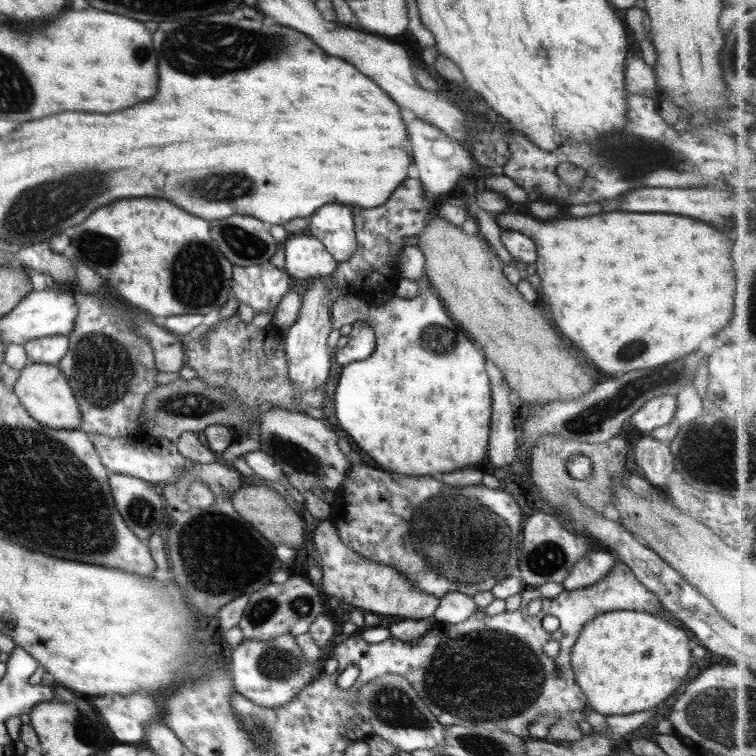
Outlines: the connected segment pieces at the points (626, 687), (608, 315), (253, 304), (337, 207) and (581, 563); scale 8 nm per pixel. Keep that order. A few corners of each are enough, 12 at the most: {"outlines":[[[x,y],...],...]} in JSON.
{"outlines":[[[604,612],[570,665],[608,717],[647,710],[687,676],[689,638],[661,615]],[[607,212],[529,238],[560,334],[598,371],[704,348],[734,307],[705,222]],[[269,261],[232,265],[231,297],[254,314],[273,314],[289,291],[285,270]],[[330,202],[309,217],[309,234],[336,263],[355,244],[352,207]],[[606,549],[587,551],[563,578],[563,591],[597,584],[617,563]]]}

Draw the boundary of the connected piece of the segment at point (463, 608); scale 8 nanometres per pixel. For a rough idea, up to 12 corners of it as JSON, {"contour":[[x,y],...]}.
{"contour":[[447,592],[431,617],[457,624],[477,608],[470,596]]}

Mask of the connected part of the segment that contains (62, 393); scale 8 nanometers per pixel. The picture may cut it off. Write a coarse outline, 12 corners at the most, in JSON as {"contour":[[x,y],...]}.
{"contour":[[26,364],[12,391],[25,412],[75,429],[80,412],[60,368]]}

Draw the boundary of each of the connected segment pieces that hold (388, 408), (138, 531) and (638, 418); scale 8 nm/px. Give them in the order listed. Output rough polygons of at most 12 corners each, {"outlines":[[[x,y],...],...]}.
{"outlines":[[[428,281],[330,304],[339,428],[405,476],[477,464],[483,352]],[[108,472],[117,513],[140,541],[167,523],[163,500],[139,478]],[[673,395],[650,398],[630,416],[648,435],[673,416]]]}

